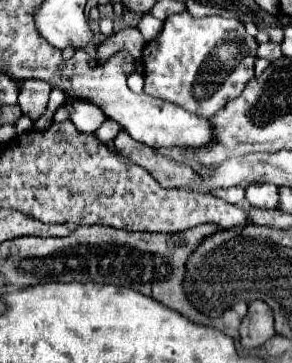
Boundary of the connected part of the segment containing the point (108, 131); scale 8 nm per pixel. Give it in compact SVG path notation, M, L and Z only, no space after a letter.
M107 119L107 121L95 131L95 137L97 137L101 143L109 143L109 141L115 139L115 135L119 133L119 129L121 129L121 125L117 125L115 121Z

